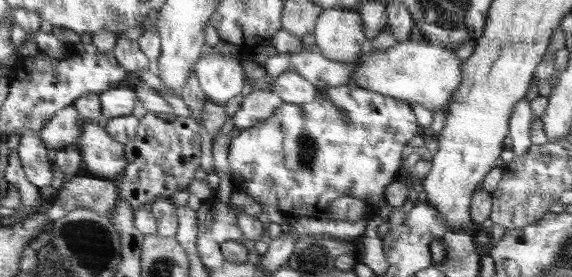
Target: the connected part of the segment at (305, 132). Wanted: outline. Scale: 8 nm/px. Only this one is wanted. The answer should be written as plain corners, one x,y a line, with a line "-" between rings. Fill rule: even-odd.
350,83
339,85
338,87
329,87
328,97
326,97
326,91
320,90
318,91
318,95
315,95
315,98
307,104
298,105
282,102
268,119
253,125
253,127
242,130
240,135
232,140
227,159
235,187
242,192
244,191
246,195
254,197
261,205
278,207
278,209
281,209
288,216
320,217
326,215
330,202
338,199
340,196
356,197
356,199
364,200
369,204
378,204
380,207
386,205
386,186
399,176
398,173
400,172
403,161
402,150
408,141
416,135
418,129
419,124
417,123
415,113
412,111
412,106
393,97
368,91
367,89
362,89

